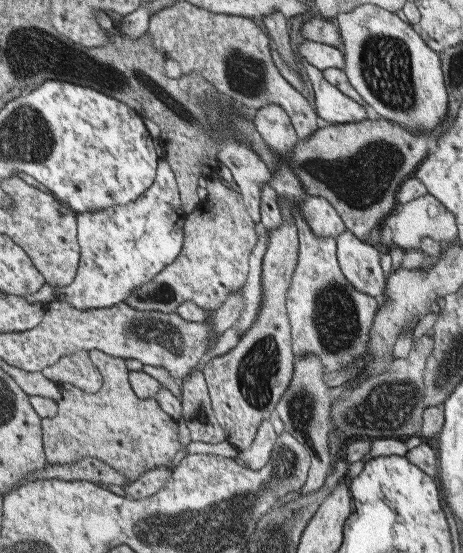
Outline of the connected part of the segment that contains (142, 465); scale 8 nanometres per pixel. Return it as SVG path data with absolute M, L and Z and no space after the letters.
M100 350L88 351L93 364L102 374L102 387L94 393L82 391L71 383L61 383L61 399L57 400L58 413L53 418L42 418L43 451L49 464L74 464L84 456L92 456L106 462L117 469L119 474L126 476L131 483L135 482L144 472L155 469L171 469L173 458L183 443L179 440L177 420L165 413L155 398L141 399L131 385L130 371L125 359L109 356Z

